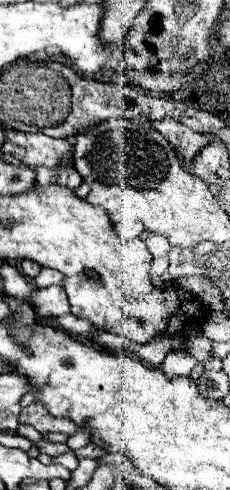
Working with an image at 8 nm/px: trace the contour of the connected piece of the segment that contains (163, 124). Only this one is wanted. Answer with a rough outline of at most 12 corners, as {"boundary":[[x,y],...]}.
{"boundary":[[165,118],[153,122],[173,150],[191,166],[197,152],[209,144],[207,134]]}

